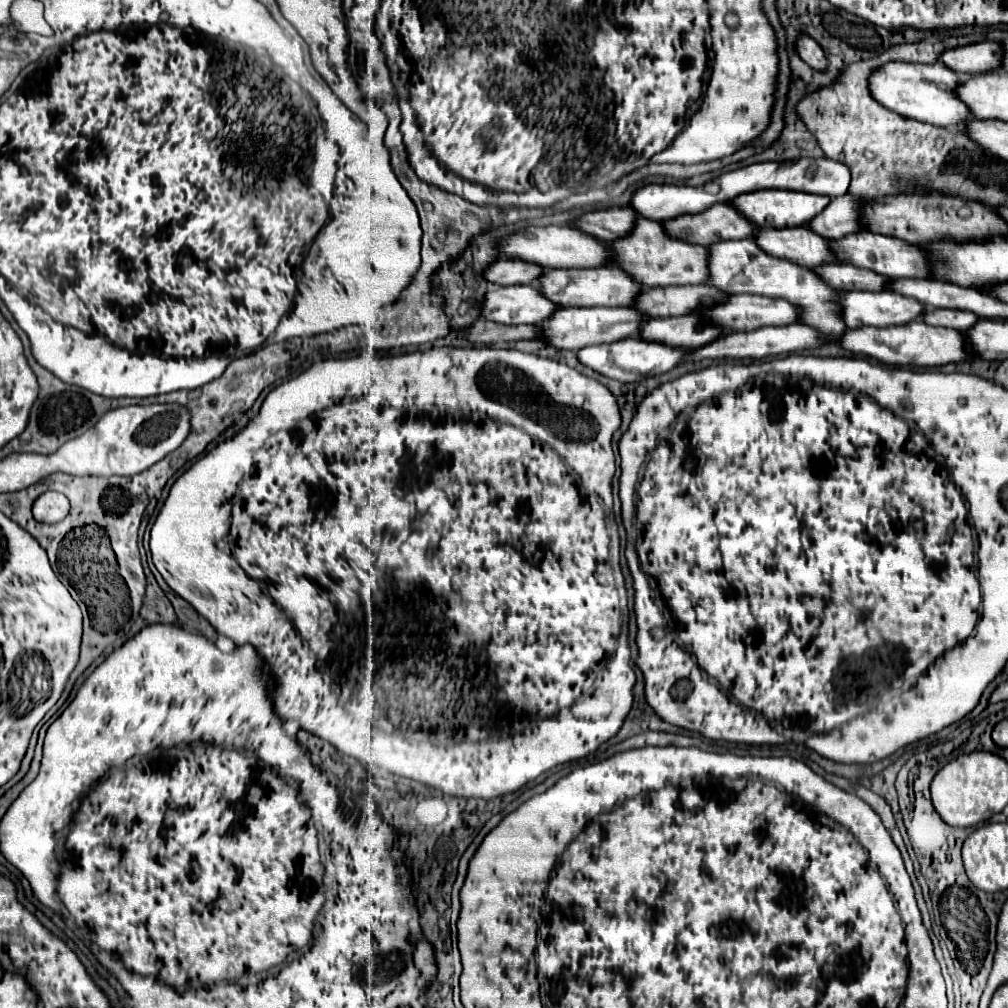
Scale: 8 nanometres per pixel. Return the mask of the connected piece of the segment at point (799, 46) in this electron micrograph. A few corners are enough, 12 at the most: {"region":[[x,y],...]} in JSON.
{"region":[[804,33],[796,39],[800,59],[812,69],[826,67],[820,45]]}

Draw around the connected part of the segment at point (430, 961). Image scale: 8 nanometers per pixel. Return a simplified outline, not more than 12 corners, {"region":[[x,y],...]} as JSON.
{"region":[[416,941],[414,963],[422,971],[422,989],[436,977],[434,947]]}

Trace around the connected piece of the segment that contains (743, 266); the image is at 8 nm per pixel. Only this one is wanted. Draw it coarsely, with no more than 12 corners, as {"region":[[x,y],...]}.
{"region":[[750,239],[710,245],[722,293],[786,299],[796,323],[840,337],[836,289]]}

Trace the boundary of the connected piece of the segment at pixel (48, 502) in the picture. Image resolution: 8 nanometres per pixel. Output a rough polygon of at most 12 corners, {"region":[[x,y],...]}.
{"region":[[58,491],[42,493],[32,505],[34,519],[62,521],[70,501]]}

